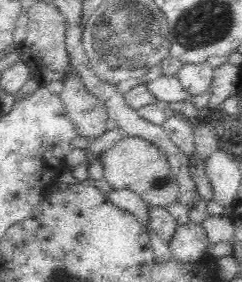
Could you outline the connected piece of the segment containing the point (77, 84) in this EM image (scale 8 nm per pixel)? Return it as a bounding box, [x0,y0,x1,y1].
[59,71,108,141]

